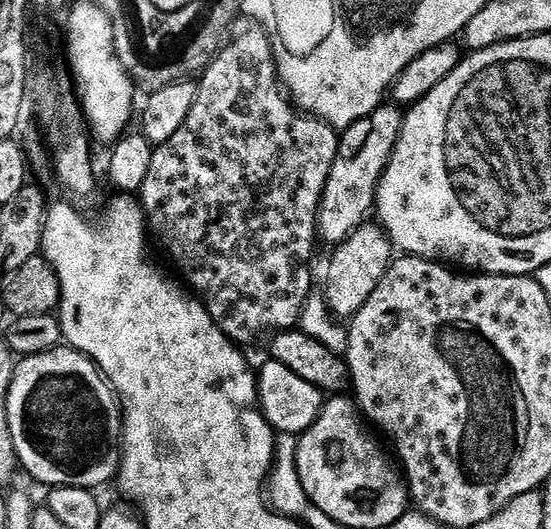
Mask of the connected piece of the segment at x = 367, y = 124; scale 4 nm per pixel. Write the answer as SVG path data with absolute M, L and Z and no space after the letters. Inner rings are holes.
M385 103L340 134L335 163L331 163L331 175L327 175L321 208L317 211L317 231L320 240L325 240L329 247L343 244L357 228L366 224L365 216L374 212L377 188L393 157L402 124L402 110L396 104Z

